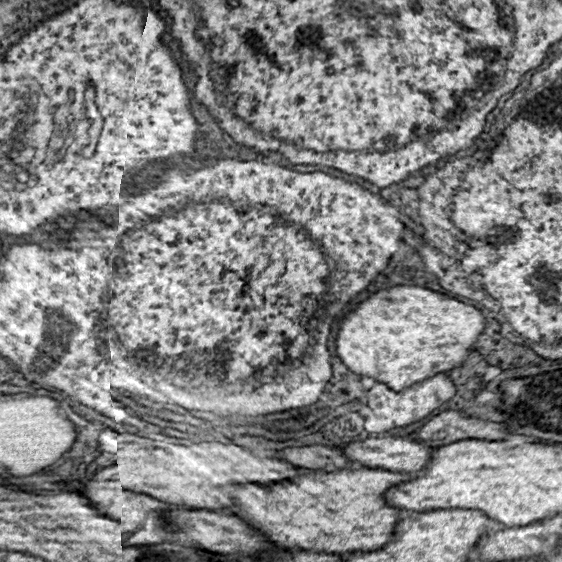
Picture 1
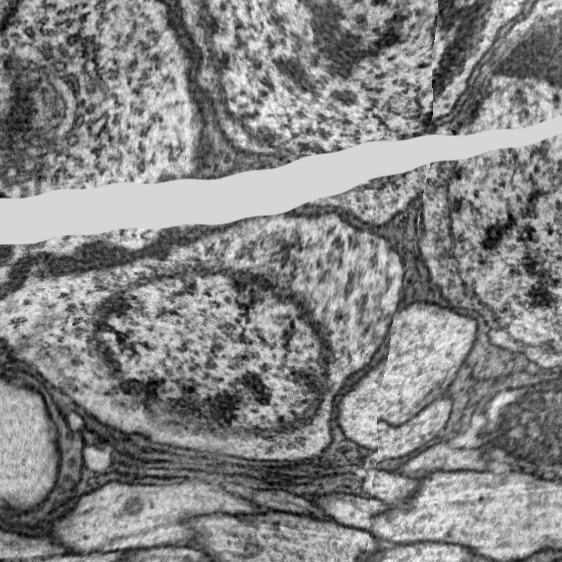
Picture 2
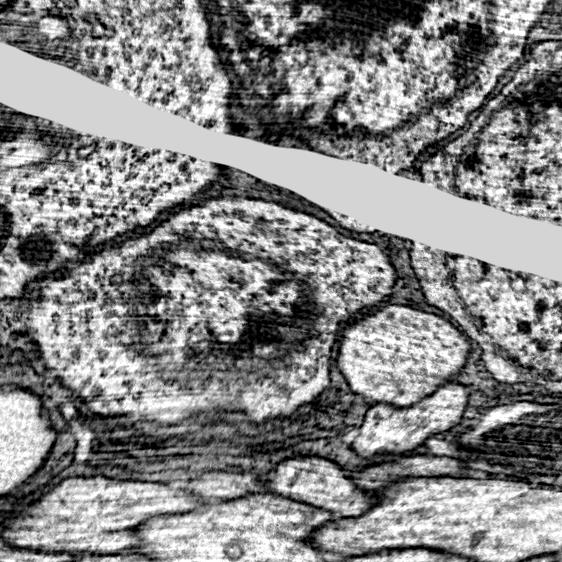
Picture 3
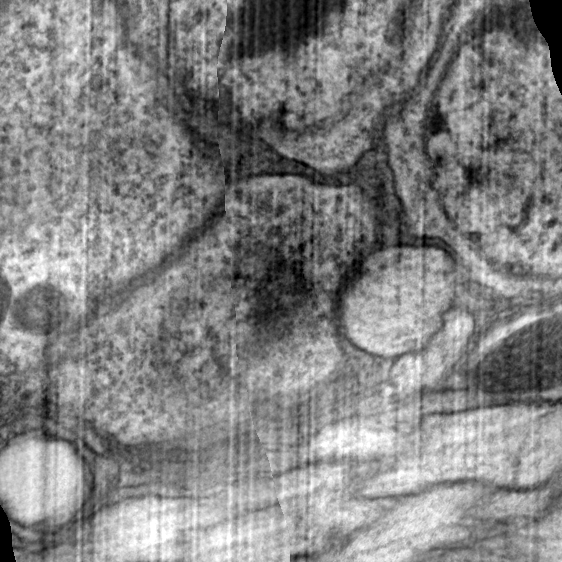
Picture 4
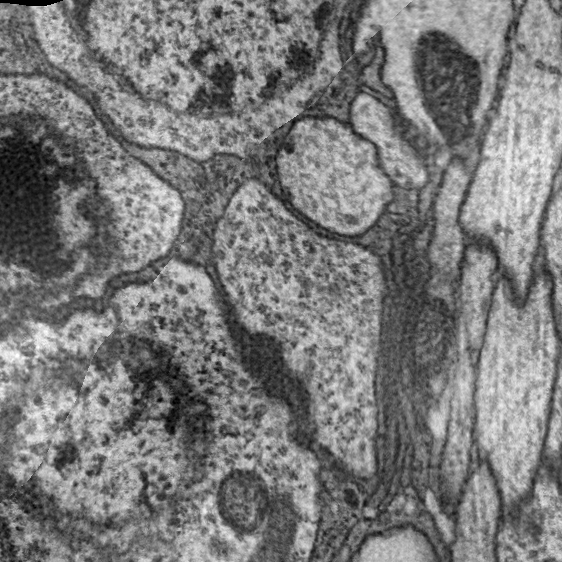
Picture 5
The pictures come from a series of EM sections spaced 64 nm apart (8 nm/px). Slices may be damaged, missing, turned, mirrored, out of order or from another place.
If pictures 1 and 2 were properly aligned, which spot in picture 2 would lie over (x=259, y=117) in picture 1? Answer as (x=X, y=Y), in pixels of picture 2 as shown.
(x=249, y=125)

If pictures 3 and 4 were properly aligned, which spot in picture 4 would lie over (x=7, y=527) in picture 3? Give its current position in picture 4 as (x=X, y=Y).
(x=75, y=555)

